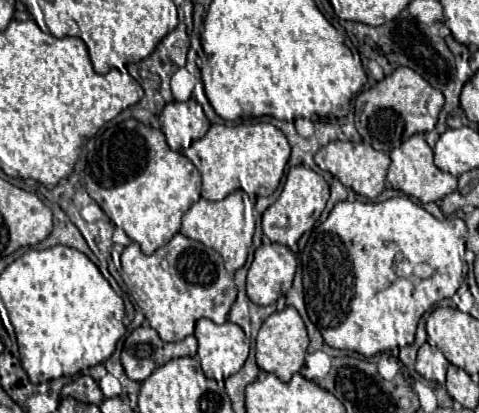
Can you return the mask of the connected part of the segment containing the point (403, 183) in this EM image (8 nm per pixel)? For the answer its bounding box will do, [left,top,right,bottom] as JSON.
[388,134,458,202]

